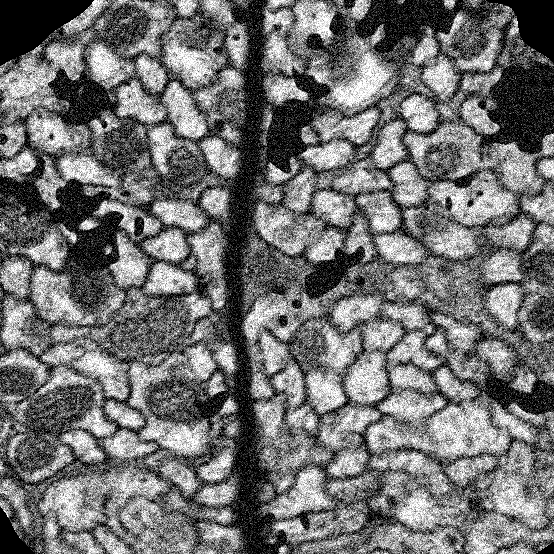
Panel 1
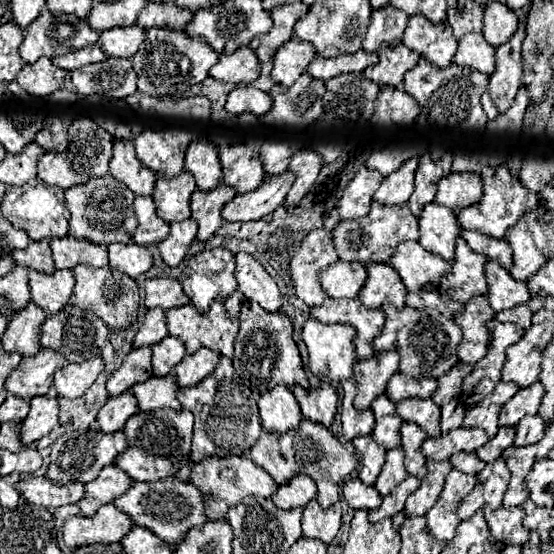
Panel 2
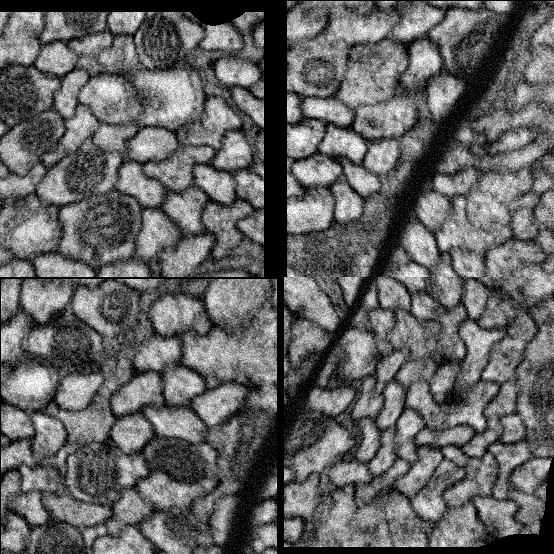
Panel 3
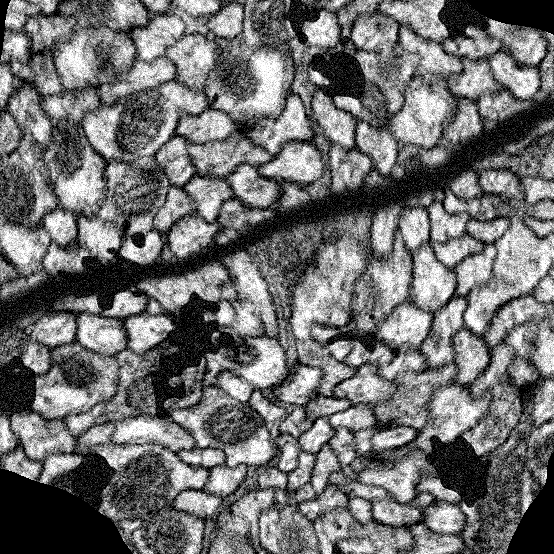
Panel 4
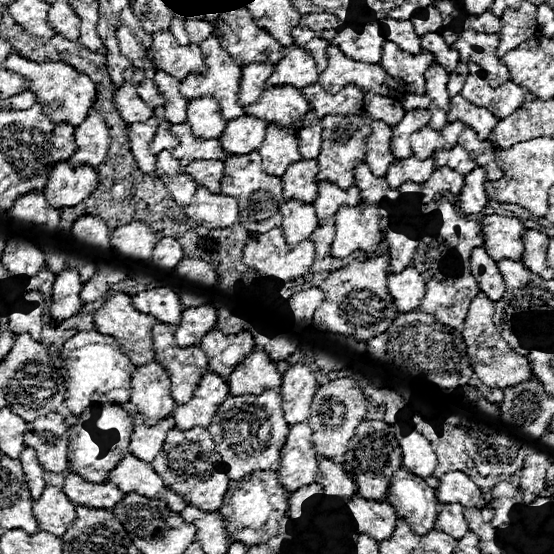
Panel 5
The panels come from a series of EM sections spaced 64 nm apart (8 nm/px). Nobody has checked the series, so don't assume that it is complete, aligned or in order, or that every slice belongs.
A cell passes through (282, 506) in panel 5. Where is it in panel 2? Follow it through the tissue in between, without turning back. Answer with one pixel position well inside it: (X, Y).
(41, 211)

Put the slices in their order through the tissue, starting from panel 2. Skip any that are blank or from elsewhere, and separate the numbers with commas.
2, 5, 3, 1, 4

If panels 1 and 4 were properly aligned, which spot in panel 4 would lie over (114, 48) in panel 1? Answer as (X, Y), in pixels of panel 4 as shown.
(20, 226)

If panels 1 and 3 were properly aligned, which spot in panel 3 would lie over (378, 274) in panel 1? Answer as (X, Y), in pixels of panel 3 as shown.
(393, 186)

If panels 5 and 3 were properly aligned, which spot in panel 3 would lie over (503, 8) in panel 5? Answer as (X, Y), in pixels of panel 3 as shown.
(517, 504)

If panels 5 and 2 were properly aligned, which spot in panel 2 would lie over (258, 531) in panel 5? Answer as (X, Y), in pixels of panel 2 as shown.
(14, 210)

